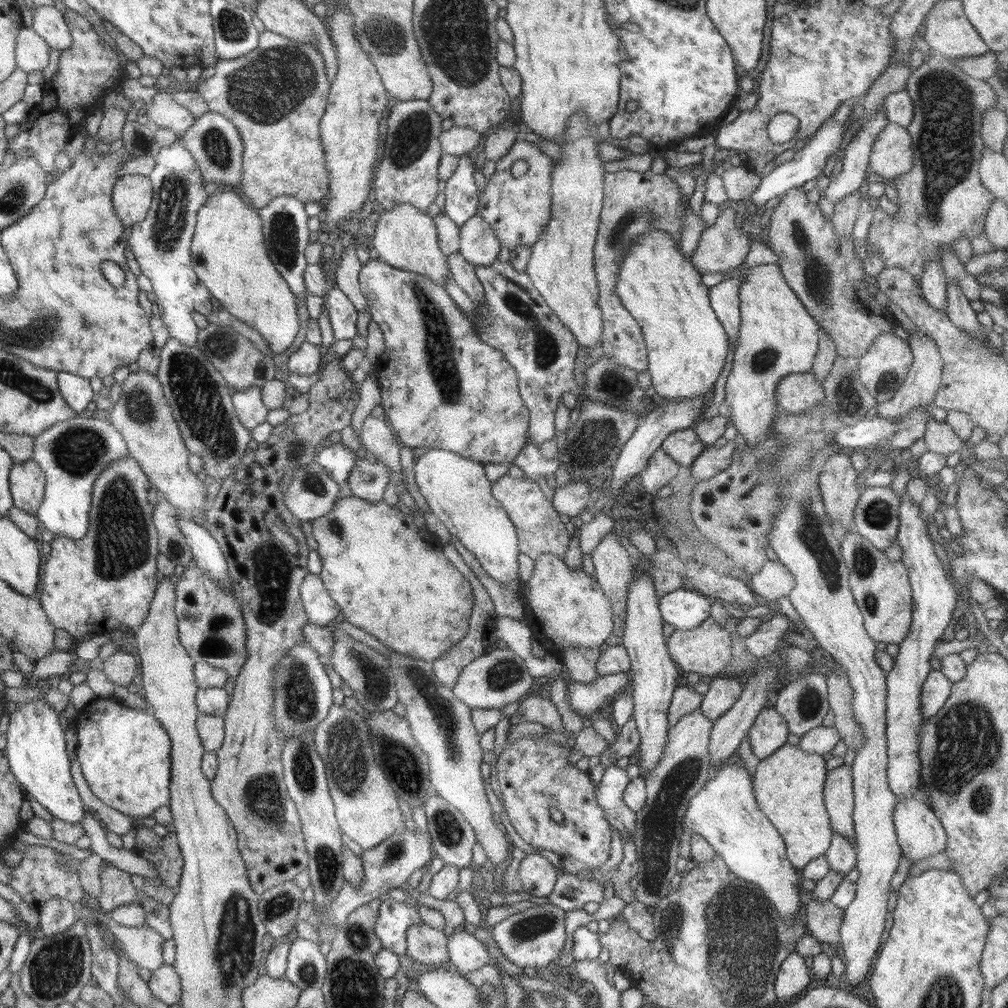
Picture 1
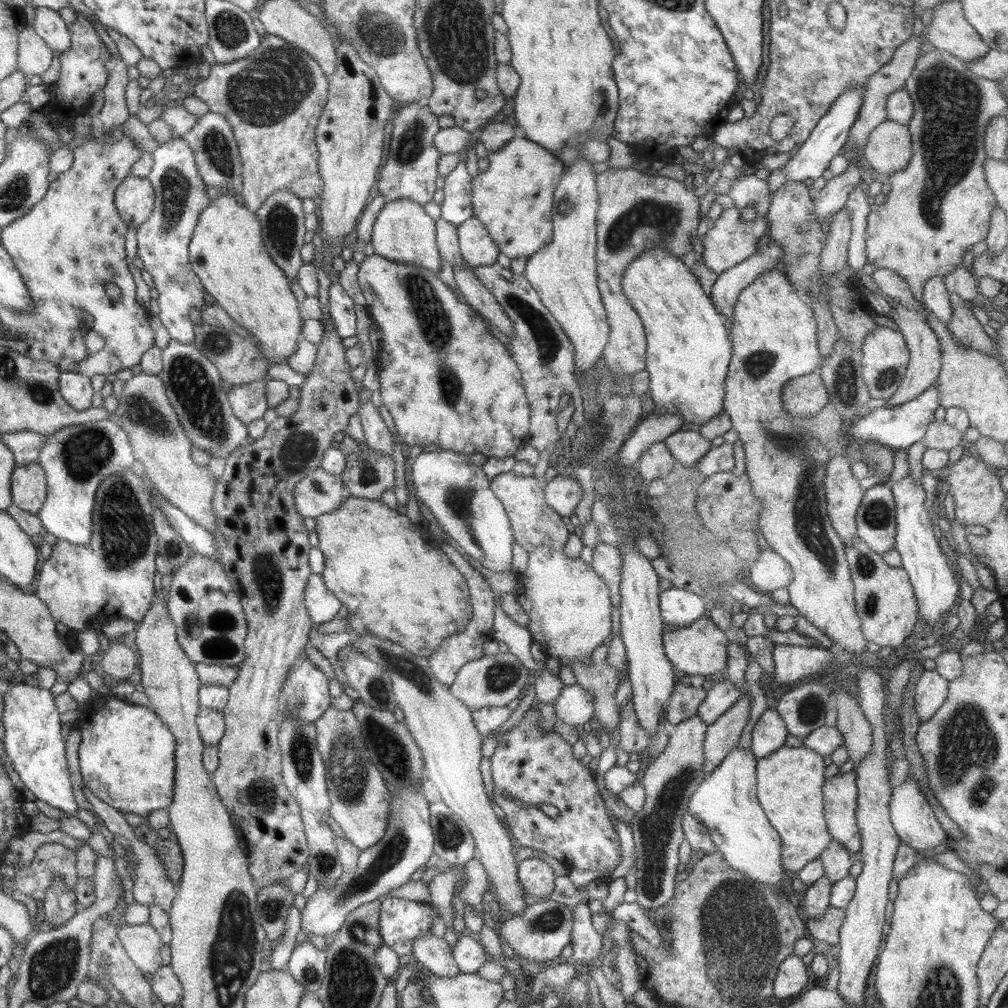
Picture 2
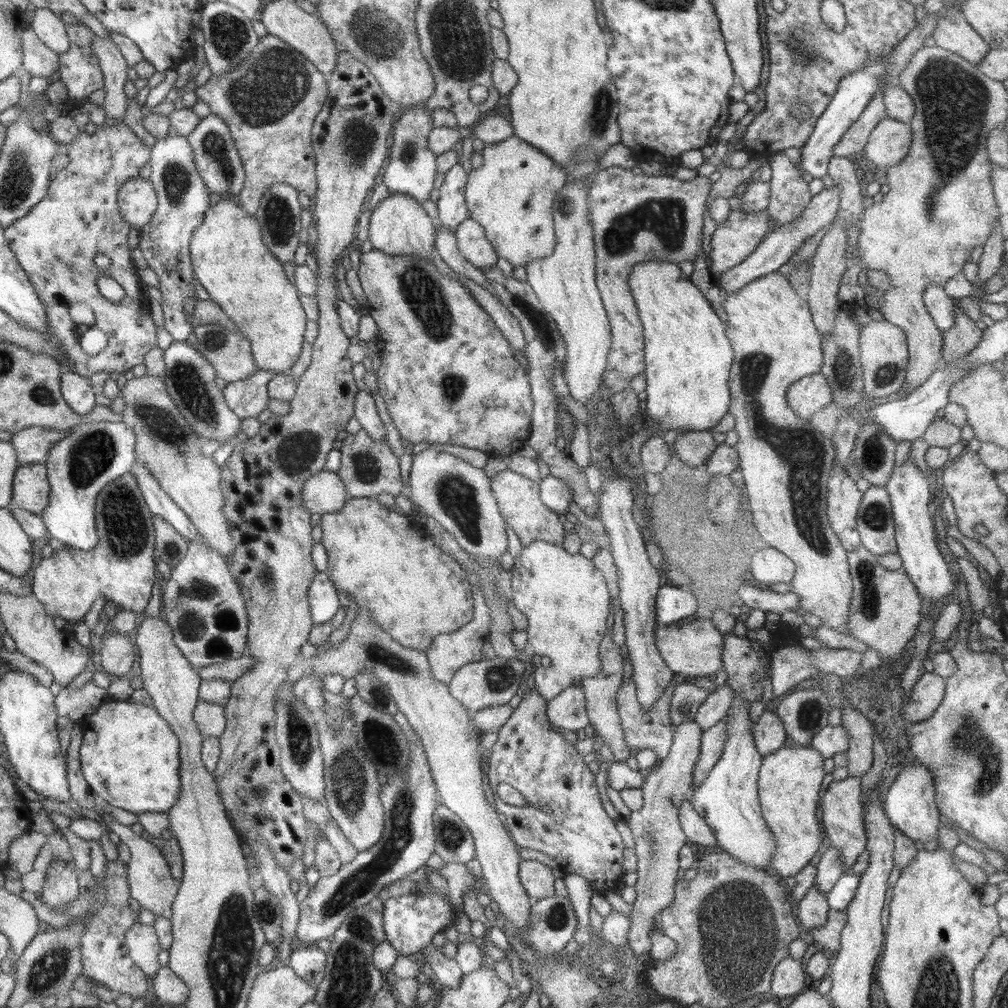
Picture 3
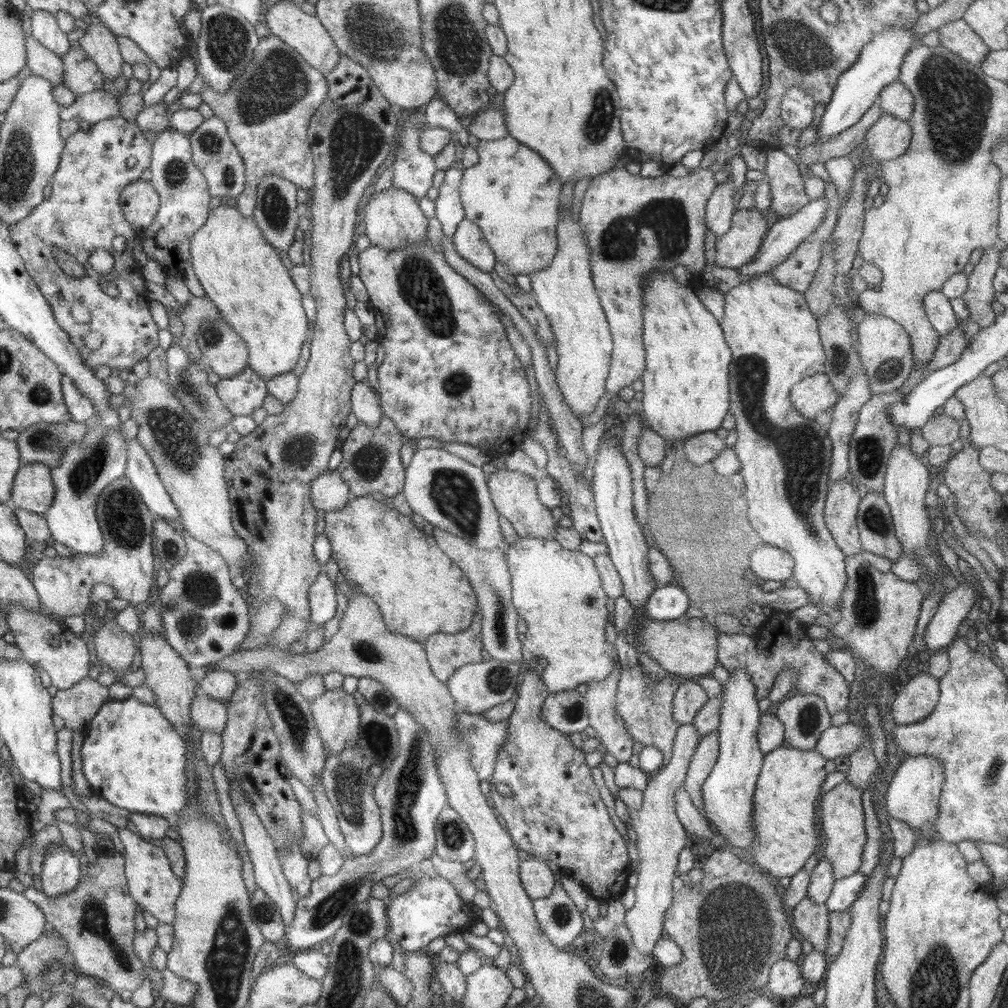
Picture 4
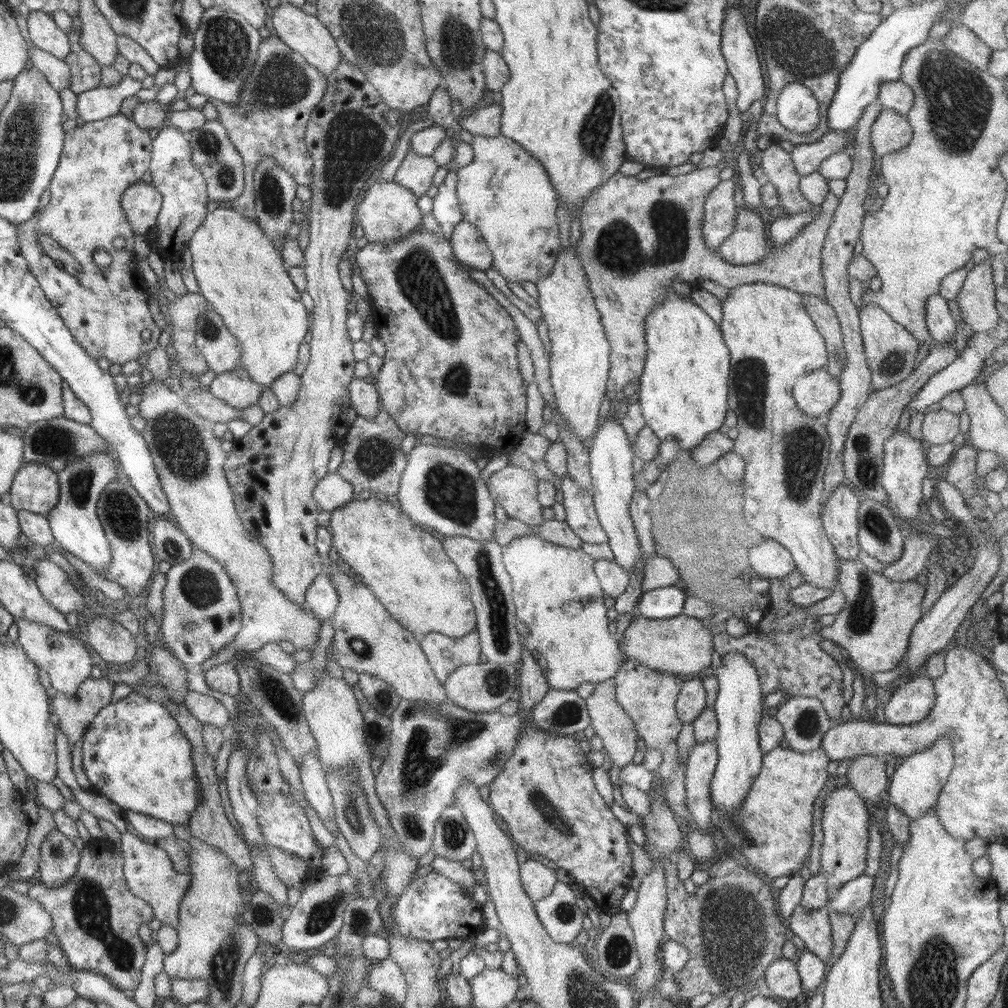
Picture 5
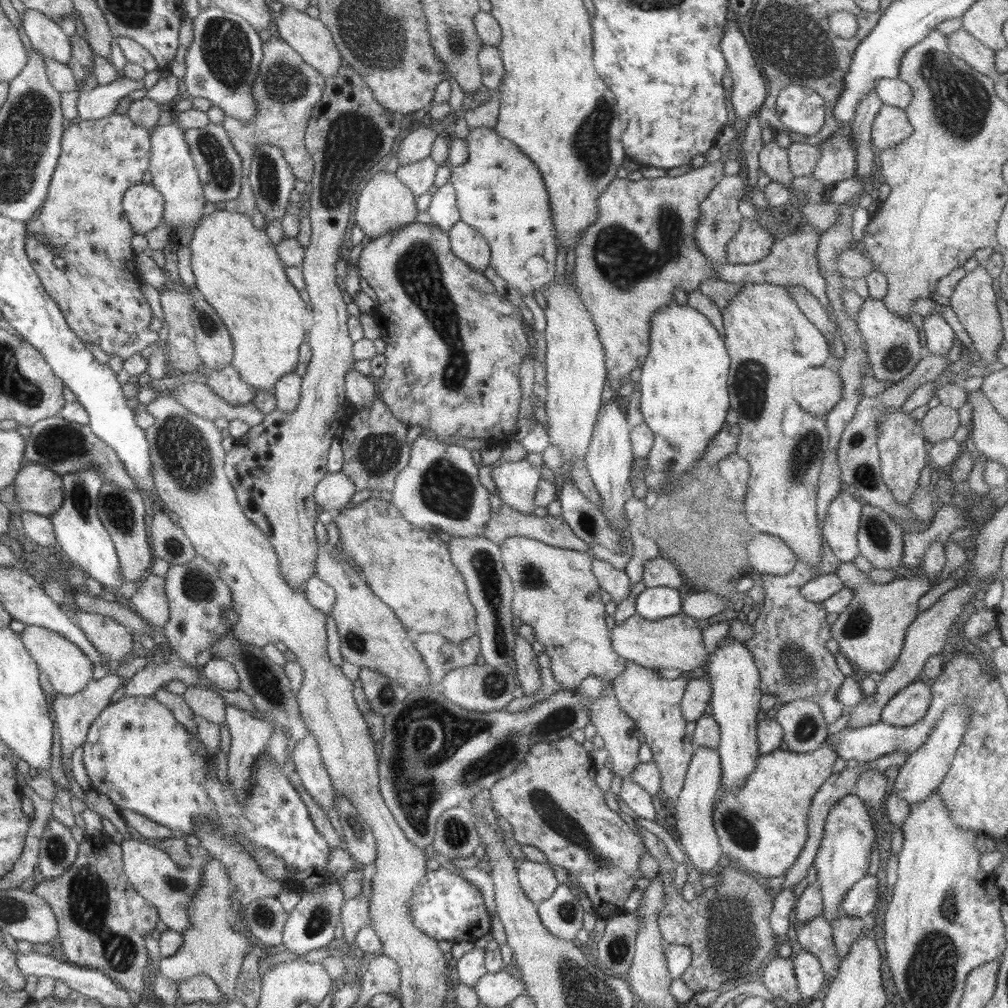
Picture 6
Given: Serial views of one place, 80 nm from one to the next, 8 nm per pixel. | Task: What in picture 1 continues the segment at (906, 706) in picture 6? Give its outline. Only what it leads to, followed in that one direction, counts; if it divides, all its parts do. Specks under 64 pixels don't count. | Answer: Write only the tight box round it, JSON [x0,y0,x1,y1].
[920,669,952,719]

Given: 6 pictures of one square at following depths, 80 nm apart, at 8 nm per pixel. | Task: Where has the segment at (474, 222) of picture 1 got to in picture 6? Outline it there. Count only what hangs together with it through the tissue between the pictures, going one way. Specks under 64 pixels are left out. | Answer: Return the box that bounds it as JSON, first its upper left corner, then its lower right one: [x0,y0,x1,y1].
[447,220,491,271]

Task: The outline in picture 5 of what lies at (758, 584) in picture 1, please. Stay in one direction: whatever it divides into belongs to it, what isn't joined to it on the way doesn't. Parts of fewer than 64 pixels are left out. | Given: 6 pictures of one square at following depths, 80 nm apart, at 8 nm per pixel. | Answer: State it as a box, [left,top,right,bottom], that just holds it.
[748,538,796,579]

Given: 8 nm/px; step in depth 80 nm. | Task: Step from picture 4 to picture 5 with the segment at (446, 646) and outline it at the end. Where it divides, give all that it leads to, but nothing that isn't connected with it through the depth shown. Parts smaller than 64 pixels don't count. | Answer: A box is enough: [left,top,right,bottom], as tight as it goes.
[419,629,481,684]

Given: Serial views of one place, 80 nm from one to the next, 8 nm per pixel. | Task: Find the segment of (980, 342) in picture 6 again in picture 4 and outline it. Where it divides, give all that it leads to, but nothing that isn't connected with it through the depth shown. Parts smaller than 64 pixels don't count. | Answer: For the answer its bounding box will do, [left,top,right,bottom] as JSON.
[962,247,1000,328]

